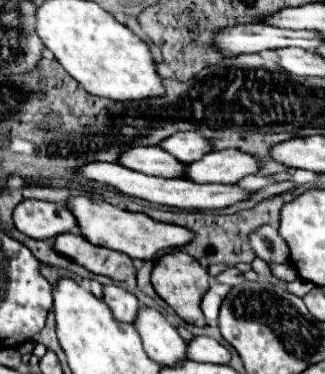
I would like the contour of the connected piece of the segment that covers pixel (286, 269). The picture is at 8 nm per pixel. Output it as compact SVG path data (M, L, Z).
M283 263L283 265L269 265L271 267L271 271L273 271L273 275L277 275L277 277L281 277L281 279L285 279L285 281L295 281L299 275L297 275L297 271L295 271L295 267L291 265L291 263Z

